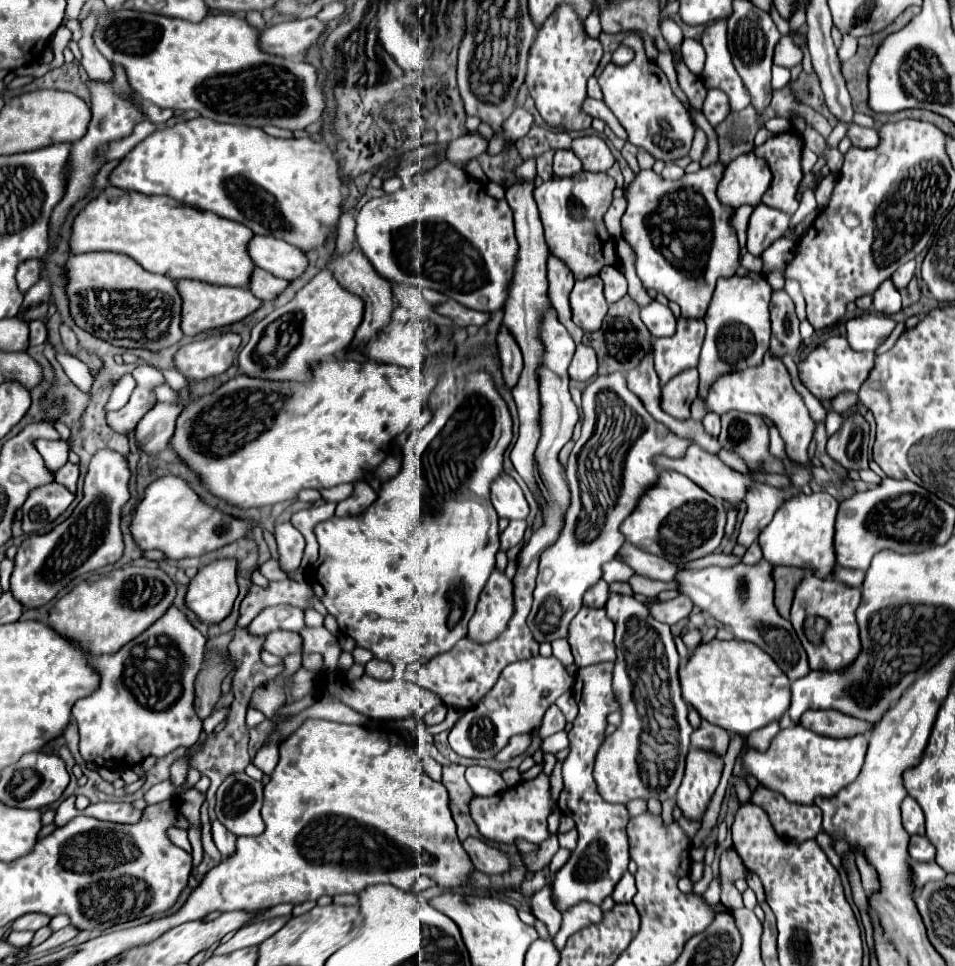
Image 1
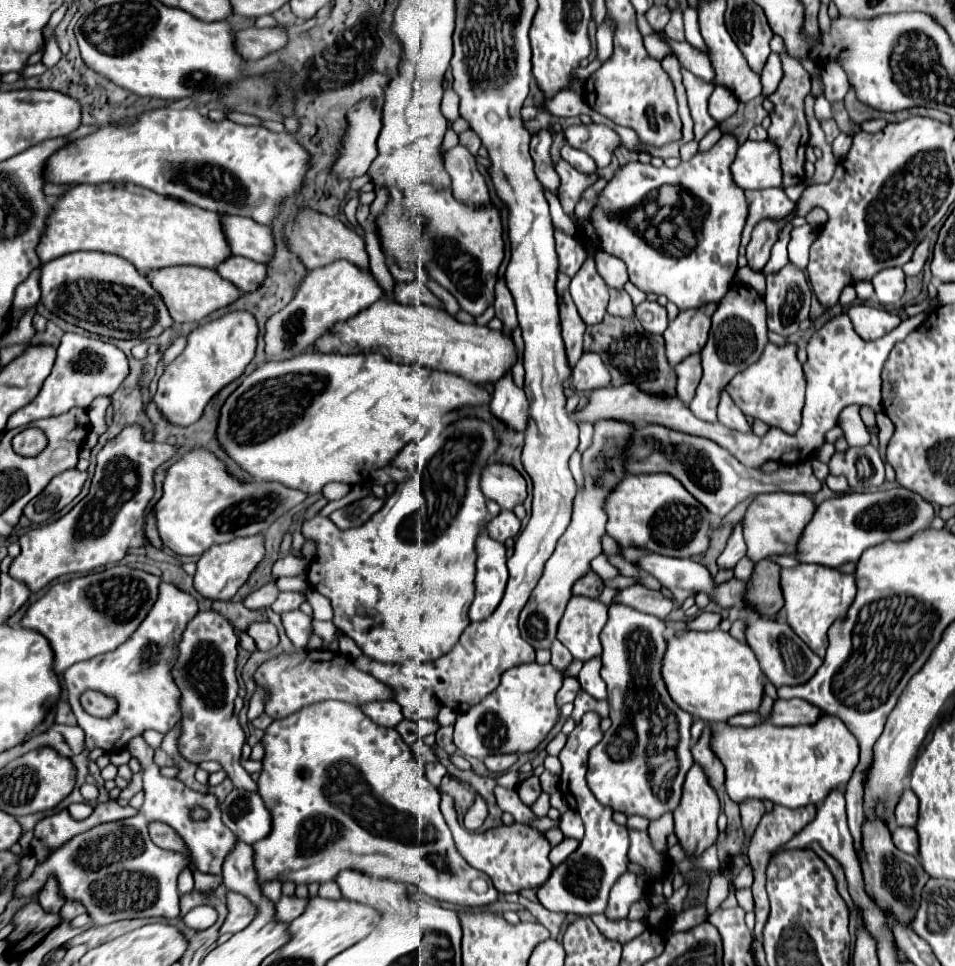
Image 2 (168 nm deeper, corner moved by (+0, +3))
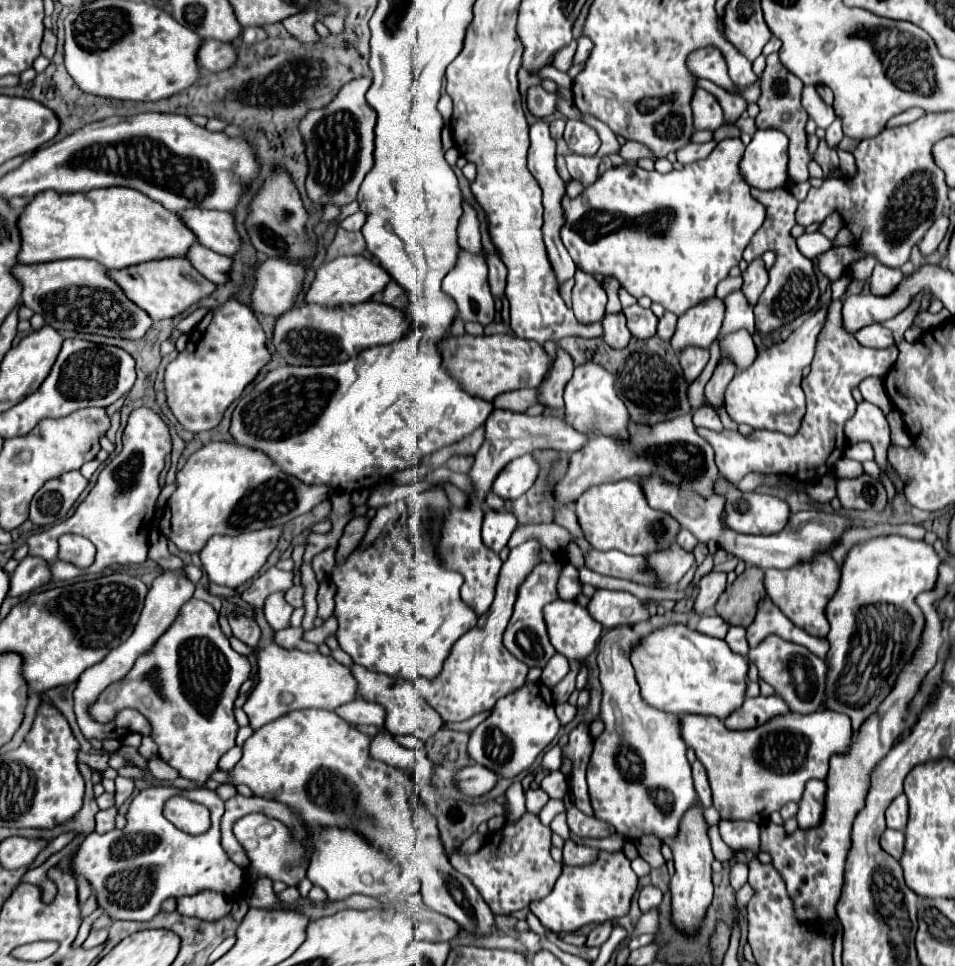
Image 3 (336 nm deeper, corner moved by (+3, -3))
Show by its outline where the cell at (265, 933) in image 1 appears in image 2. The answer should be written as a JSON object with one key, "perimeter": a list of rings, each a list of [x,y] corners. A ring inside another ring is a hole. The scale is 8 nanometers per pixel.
{"perimeter":[[[281,895],[279,901],[275,903],[275,909],[277,909],[275,915],[277,915],[279,921],[291,923],[293,919],[297,919],[297,917],[305,911],[307,903],[309,903],[309,899],[301,899],[301,897],[297,897],[297,895],[293,895],[293,897]]]}

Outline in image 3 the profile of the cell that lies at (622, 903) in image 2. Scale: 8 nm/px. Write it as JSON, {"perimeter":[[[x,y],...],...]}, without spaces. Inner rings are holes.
{"perimeter":[[[606,921],[606,923],[596,925],[596,927],[590,931],[586,945],[596,945],[596,947],[600,947],[600,945],[610,937],[612,927],[614,927],[614,923],[612,923],[612,921]]]}

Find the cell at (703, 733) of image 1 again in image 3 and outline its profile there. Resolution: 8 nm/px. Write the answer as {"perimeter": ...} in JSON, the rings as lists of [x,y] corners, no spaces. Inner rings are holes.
{"perimeter":[[[694,761],[692,763],[692,777],[694,777],[694,787],[696,787],[696,793],[702,801],[702,805],[708,809],[712,807],[712,791],[710,791],[710,783],[708,783],[708,775],[706,775],[706,769],[700,761]]]}

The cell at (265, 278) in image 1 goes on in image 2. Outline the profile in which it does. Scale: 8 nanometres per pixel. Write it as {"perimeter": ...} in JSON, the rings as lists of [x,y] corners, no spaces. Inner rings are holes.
{"perimeter":[[[231,255],[231,257],[227,257],[227,261],[219,263],[215,271],[223,279],[231,281],[237,289],[241,289],[241,293],[259,289],[259,285],[265,279],[265,273],[267,273],[263,263],[257,263],[257,261],[251,261],[245,257],[235,257],[235,255]]]}

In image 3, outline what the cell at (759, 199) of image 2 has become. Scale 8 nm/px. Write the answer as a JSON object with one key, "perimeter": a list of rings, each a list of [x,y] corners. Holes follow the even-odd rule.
{"perimeter":[[[752,189],[752,197],[758,199],[764,207],[766,207],[766,219],[762,223],[762,227],[756,231],[756,235],[752,237],[752,241],[745,248],[742,258],[749,264],[755,258],[761,257],[764,251],[776,251],[776,263],[772,265],[772,269],[768,271],[770,281],[764,287],[756,307],[754,307],[754,315],[756,315],[756,327],[768,335],[776,329],[780,329],[782,325],[794,321],[796,317],[800,317],[802,313],[808,313],[816,307],[818,303],[818,281],[814,275],[814,267],[812,261],[808,261],[798,249],[796,249],[796,241],[790,237],[790,229],[794,227],[794,213],[798,207],[798,201],[790,195],[790,189],[780,189],[780,191],[756,191]]]}

